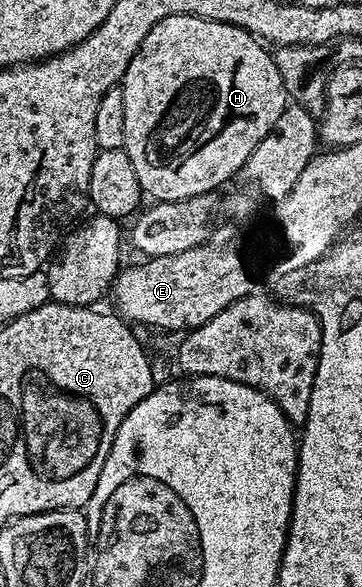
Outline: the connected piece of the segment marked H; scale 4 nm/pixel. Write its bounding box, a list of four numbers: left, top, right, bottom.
[122,16,290,201]

